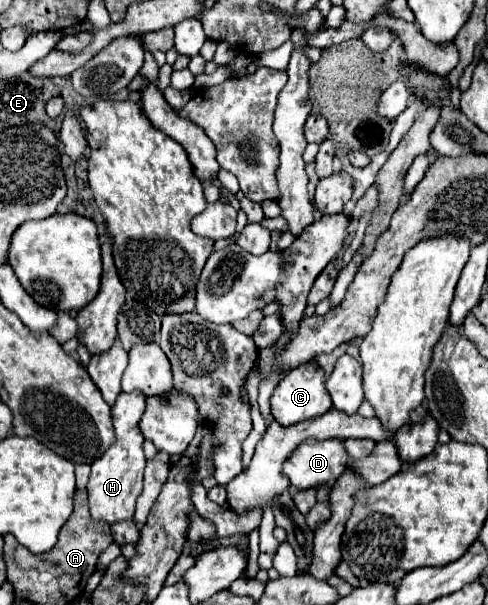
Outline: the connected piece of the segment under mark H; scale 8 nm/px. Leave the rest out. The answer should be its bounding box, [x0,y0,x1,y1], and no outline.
[88,393,144,523]

